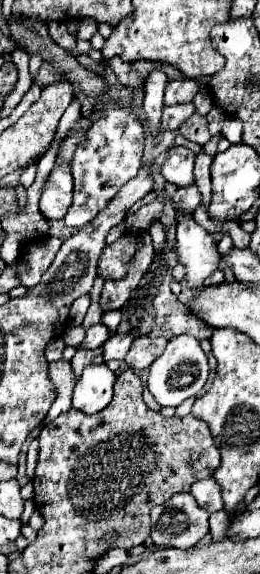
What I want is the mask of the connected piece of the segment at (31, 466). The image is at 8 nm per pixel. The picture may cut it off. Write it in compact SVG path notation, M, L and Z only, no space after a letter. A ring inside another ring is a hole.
M32 439L30 447L28 447L26 459L26 475L28 479L33 479L38 461L38 439Z

